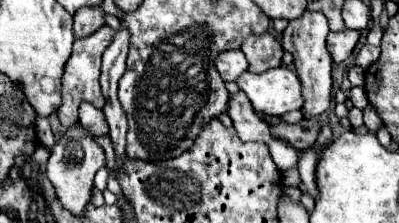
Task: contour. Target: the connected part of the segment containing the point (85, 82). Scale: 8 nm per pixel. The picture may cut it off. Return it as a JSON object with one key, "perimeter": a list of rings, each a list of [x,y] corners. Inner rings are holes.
{"perimeter":[[[102,26],[92,36],[74,40],[74,50],[72,50],[70,60],[66,62],[64,76],[62,76],[62,96],[64,96],[64,102],[58,108],[58,120],[60,120],[60,124],[64,128],[70,128],[70,126],[74,126],[78,122],[78,106],[82,102],[90,102],[98,110],[104,108],[106,98],[102,96],[100,84],[98,84],[98,78],[100,78],[100,58],[104,54],[104,50],[108,48],[108,44],[112,42],[112,38],[114,38],[114,30],[110,26]]]}

